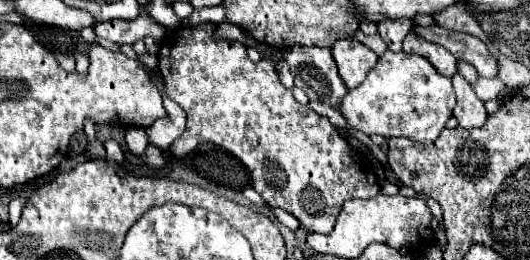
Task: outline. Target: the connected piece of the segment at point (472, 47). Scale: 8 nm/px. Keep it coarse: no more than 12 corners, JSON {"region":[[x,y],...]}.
{"region":[[414,25],[412,33],[442,45],[474,65],[480,77],[496,77],[496,59],[478,37]]}

